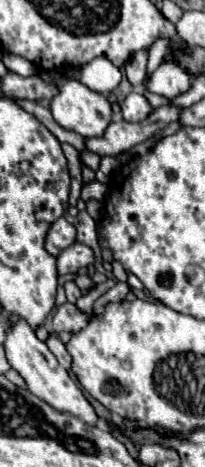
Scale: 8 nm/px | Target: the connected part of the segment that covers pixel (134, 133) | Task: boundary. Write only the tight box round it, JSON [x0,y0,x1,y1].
[84,102,180,155]

